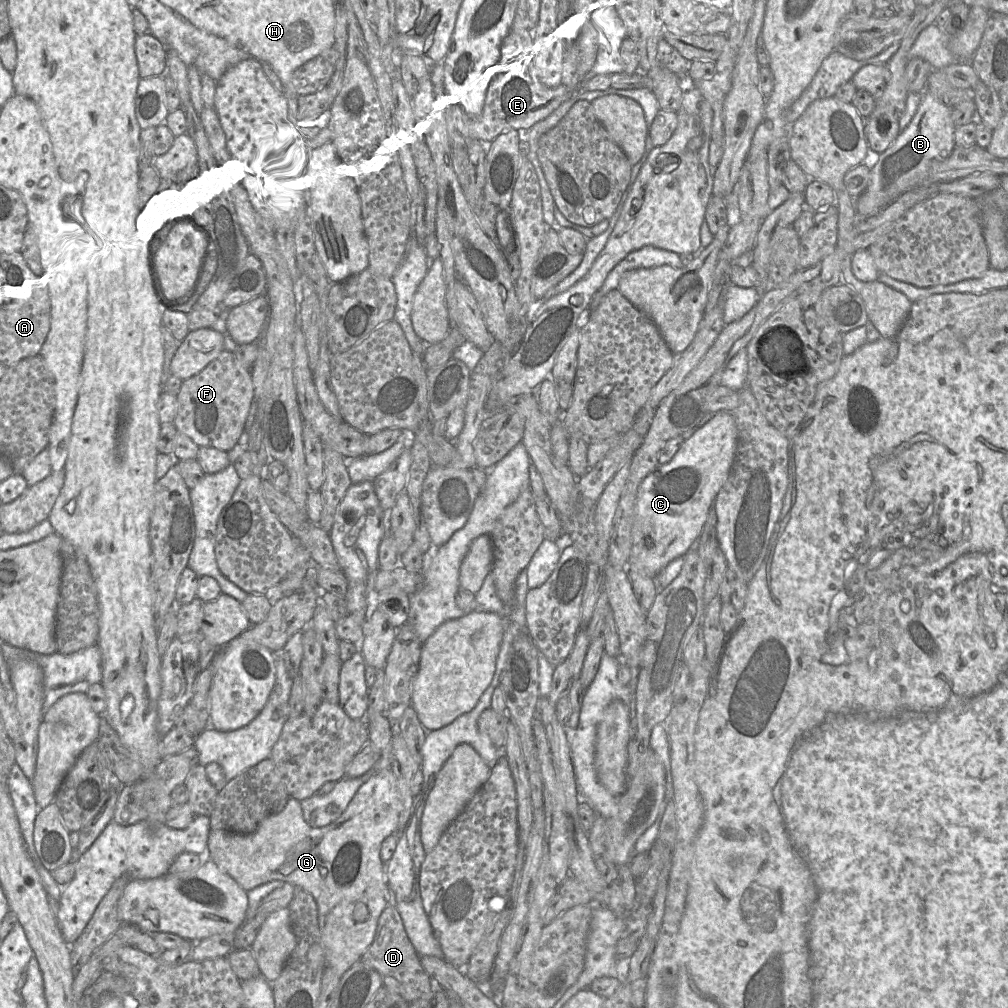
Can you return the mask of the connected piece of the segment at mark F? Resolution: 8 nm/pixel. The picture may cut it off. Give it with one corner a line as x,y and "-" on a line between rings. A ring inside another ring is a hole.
223,348
198,374
183,380
176,394
177,411
173,424
199,448
213,447
228,452
238,441
253,399
250,367
239,353

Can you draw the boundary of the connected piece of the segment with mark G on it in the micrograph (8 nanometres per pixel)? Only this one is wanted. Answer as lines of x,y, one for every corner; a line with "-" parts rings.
390,769
378,771
368,781
360,786
348,807
343,814
333,823
317,828
309,826
303,818
303,811
301,802
292,797
286,806
278,813
267,816
258,826
258,828
251,834
239,834
226,830
211,830
208,837
207,848
209,856
212,861
225,873
230,875
245,891
250,891
262,884
273,880
281,880
285,883
291,883
296,888
301,888
305,892
311,894
318,906
318,922
321,931
321,938
325,949
326,964
332,968
333,971
341,977
353,964
358,962
362,955
367,951
372,944
377,926
378,920
383,910
388,906
389,886
385,876
385,864
380,858
380,849
383,840
391,834
396,834
398,831
398,822
400,813
402,811
402,803
397,793
397,786
395,777

